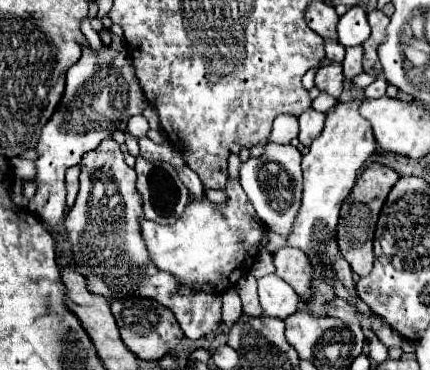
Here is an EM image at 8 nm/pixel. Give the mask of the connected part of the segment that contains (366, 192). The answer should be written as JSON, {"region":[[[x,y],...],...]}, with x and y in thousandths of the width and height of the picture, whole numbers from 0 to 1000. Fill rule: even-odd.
{"region":[[[858,443],[844,470],[830,481],[816,524],[793,557],[793,589],[784,611],[784,649],[788,649],[788,676],[802,692],[802,703],[816,714],[821,735],[835,746],[853,746],[867,724],[867,627],[877,605],[877,584],[886,573],[886,557],[895,551],[900,524],[928,486],[928,470],[891,443]]]}

